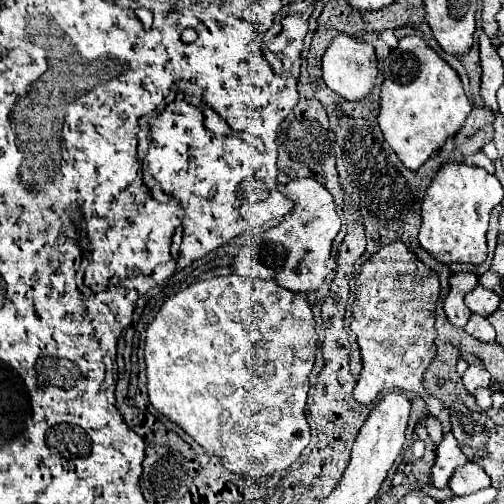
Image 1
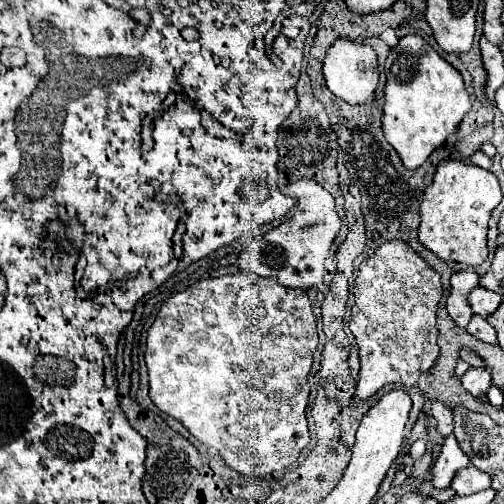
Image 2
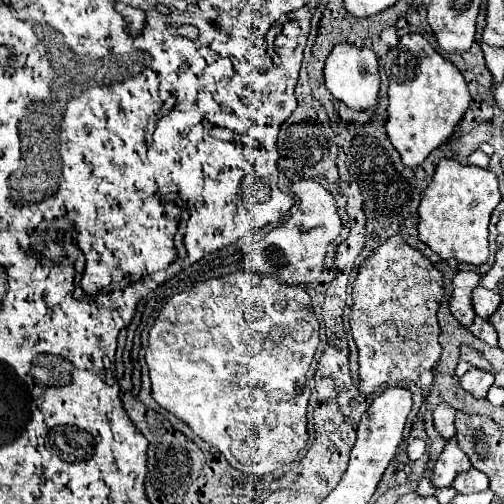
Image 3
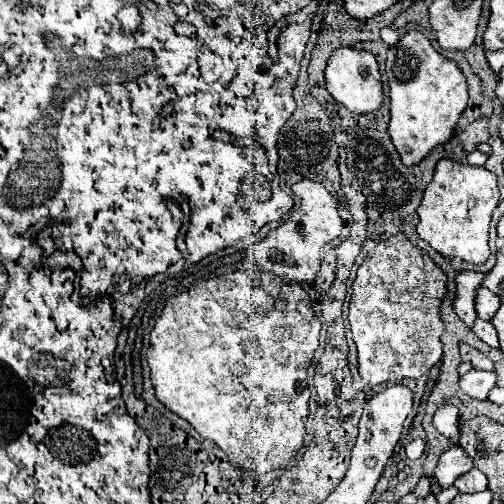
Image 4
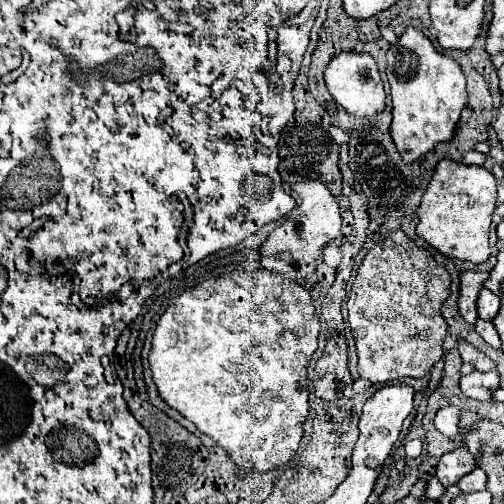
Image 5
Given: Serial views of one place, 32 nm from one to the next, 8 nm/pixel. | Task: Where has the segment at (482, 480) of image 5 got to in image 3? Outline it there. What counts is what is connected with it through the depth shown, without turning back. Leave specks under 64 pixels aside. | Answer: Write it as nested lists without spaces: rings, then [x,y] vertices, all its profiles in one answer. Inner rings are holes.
[[[470,468],[468,472],[460,472],[460,476],[456,476],[456,480],[452,482],[458,494],[472,494],[472,492],[486,490],[488,484],[490,484],[488,476],[476,468]]]

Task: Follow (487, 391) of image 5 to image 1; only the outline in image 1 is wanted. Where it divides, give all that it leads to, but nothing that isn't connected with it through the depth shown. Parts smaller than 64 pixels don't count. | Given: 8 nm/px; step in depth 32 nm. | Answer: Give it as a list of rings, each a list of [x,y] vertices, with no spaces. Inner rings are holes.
[[[470,364],[468,370],[462,376],[462,382],[470,394],[474,394],[476,388],[488,388],[490,386],[490,374],[482,364]]]

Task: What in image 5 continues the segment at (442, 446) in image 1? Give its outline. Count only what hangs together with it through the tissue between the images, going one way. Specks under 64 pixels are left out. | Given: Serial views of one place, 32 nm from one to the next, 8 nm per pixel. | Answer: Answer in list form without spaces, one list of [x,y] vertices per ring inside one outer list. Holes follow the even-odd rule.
[[[456,448],[438,460],[436,478],[440,480],[442,486],[448,488],[448,486],[456,484],[460,480],[460,476],[472,472],[474,468],[476,468],[476,460],[472,458],[472,454],[464,448]]]

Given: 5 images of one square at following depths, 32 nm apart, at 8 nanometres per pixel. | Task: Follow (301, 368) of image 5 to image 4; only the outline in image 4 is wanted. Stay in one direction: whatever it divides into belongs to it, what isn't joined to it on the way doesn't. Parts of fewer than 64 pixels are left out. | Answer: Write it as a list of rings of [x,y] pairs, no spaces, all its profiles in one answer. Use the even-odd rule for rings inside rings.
[[[232,272],[214,280],[204,280],[198,286],[190,288],[188,292],[182,292],[174,298],[168,300],[168,304],[164,306],[160,318],[156,320],[154,330],[150,332],[150,348],[146,352],[146,360],[150,366],[150,380],[154,384],[154,392],[156,398],[174,414],[178,414],[180,418],[184,418],[186,422],[190,422],[190,426],[204,438],[208,438],[210,442],[214,442],[226,456],[228,460],[236,466],[236,468],[248,468],[250,472],[256,474],[266,474],[282,464],[288,464],[286,458],[294,458],[296,452],[302,448],[304,444],[304,422],[308,416],[308,398],[310,398],[310,390],[306,384],[306,370],[312,362],[314,350],[318,348],[318,334],[320,334],[320,320],[314,314],[312,308],[312,300],[306,294],[306,290],[300,284],[290,284],[284,282],[282,278],[278,278],[276,274],[268,274],[268,272]]]

